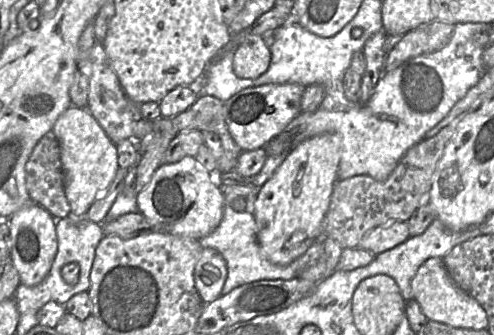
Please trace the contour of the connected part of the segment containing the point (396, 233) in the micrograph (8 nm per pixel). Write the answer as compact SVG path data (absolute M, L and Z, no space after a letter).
M390 222L368 231L357 247L378 255L398 246L408 238L410 234L407 222Z

